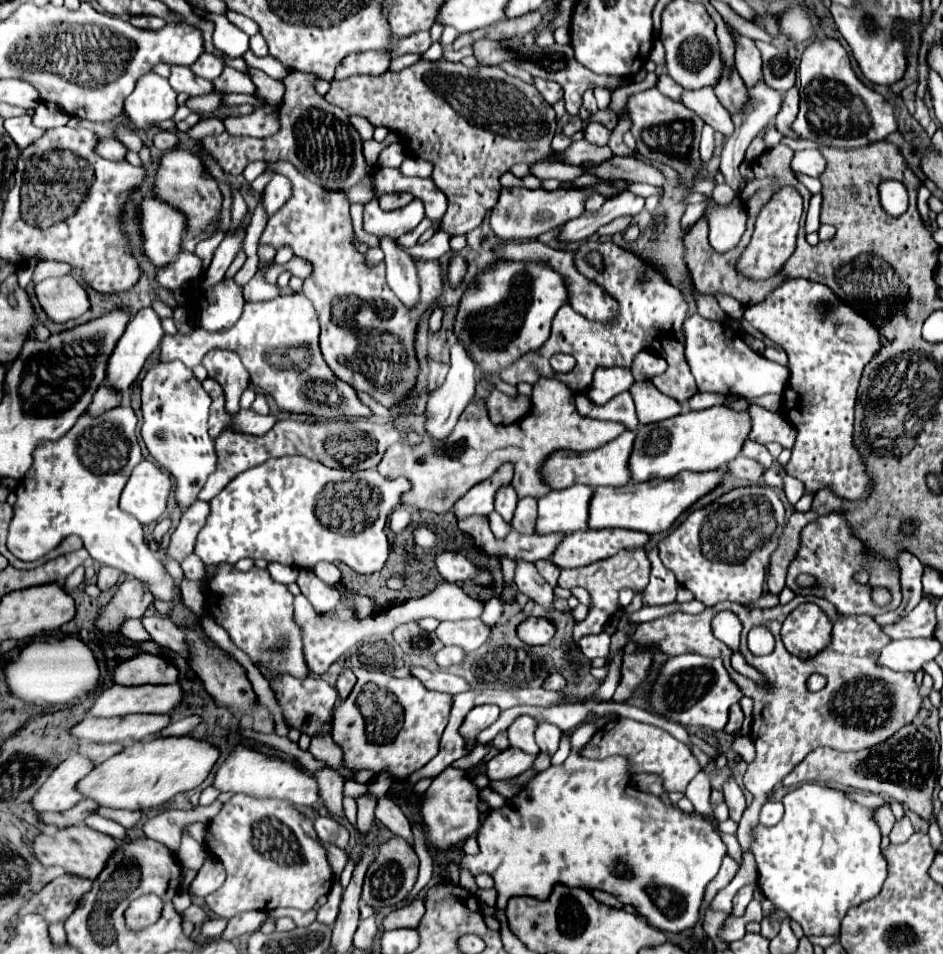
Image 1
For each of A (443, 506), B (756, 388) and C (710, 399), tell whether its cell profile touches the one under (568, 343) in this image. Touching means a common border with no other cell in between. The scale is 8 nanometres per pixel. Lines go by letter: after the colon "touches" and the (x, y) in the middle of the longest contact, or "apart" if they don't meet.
A: touches (557, 380)
B: touches (685, 357)
C: touches (691, 397)

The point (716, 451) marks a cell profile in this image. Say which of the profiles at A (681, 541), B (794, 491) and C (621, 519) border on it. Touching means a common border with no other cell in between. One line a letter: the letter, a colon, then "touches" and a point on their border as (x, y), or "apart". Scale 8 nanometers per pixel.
A: apart
B: apart
C: touches (677, 475)

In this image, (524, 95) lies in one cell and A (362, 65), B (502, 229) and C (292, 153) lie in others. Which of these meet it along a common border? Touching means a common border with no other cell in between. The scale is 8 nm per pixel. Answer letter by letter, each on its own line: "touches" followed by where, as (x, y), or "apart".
A: touches (361, 74)
B: touches (495, 203)
C: touches (336, 105)

